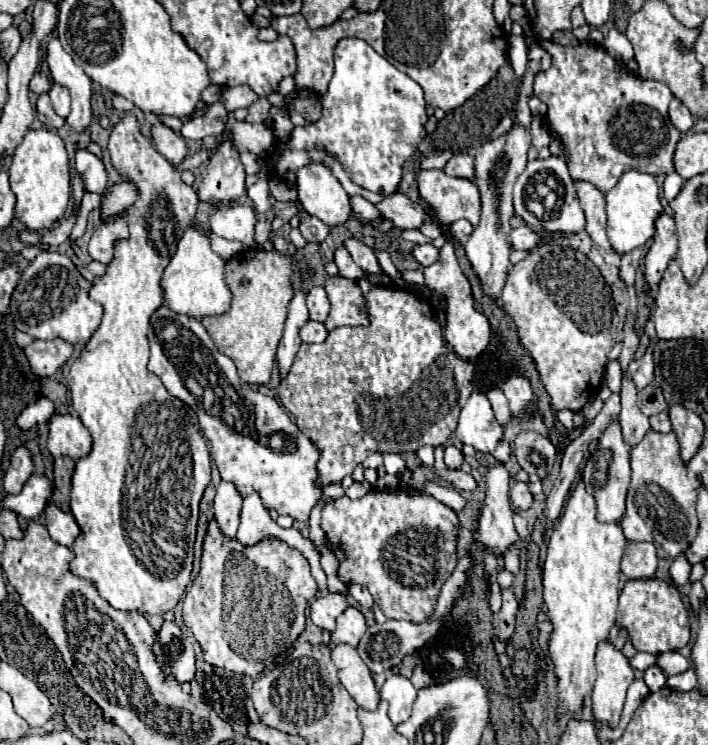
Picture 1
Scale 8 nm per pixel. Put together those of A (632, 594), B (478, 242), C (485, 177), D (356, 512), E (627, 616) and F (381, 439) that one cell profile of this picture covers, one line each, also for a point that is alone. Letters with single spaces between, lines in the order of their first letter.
A E
B C
D
F

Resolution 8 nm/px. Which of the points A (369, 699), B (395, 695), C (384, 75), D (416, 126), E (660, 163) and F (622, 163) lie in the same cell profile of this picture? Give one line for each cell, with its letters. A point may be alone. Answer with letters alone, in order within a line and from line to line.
A
B
C D
E F

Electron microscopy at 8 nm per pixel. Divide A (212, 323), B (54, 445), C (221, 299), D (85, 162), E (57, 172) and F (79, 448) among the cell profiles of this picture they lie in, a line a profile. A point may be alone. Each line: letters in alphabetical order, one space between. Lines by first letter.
A
B F
C
D
E

